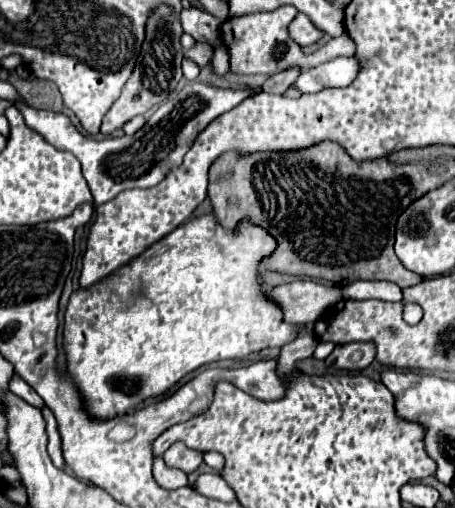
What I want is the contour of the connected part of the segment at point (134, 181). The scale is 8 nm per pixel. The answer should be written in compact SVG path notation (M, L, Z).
M190 81L174 99L160 105L158 111L146 121L146 125L136 131L134 135L124 135L118 139L88 139L82 133L76 131L76 127L70 123L66 115L52 113L52 111L38 111L28 107L26 103L18 103L20 113L24 115L24 121L30 129L36 129L50 145L56 149L66 149L74 153L82 165L82 175L88 181L88 187L92 189L94 203L106 203L114 199L124 189L134 187L154 187L158 185L172 169L176 169L188 149L192 147L198 133L214 121L218 115L234 109L244 99L250 97L252 91L246 89L220 89L208 83Z

